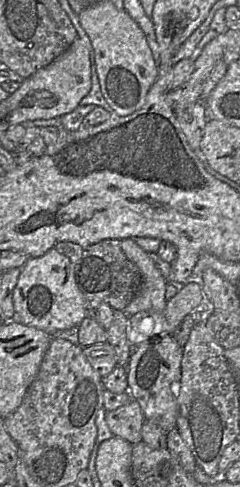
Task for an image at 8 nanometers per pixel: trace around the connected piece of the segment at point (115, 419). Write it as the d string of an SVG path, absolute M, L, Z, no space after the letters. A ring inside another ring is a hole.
M135 399L111 411L107 411L106 421L114 436L132 444L142 441L142 426L146 420L143 410Z

